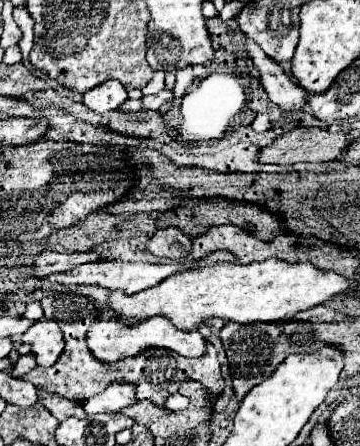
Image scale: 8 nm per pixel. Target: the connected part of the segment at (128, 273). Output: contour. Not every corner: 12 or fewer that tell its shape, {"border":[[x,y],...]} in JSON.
{"border":[[89,262],[45,276],[135,294],[185,264]]}

